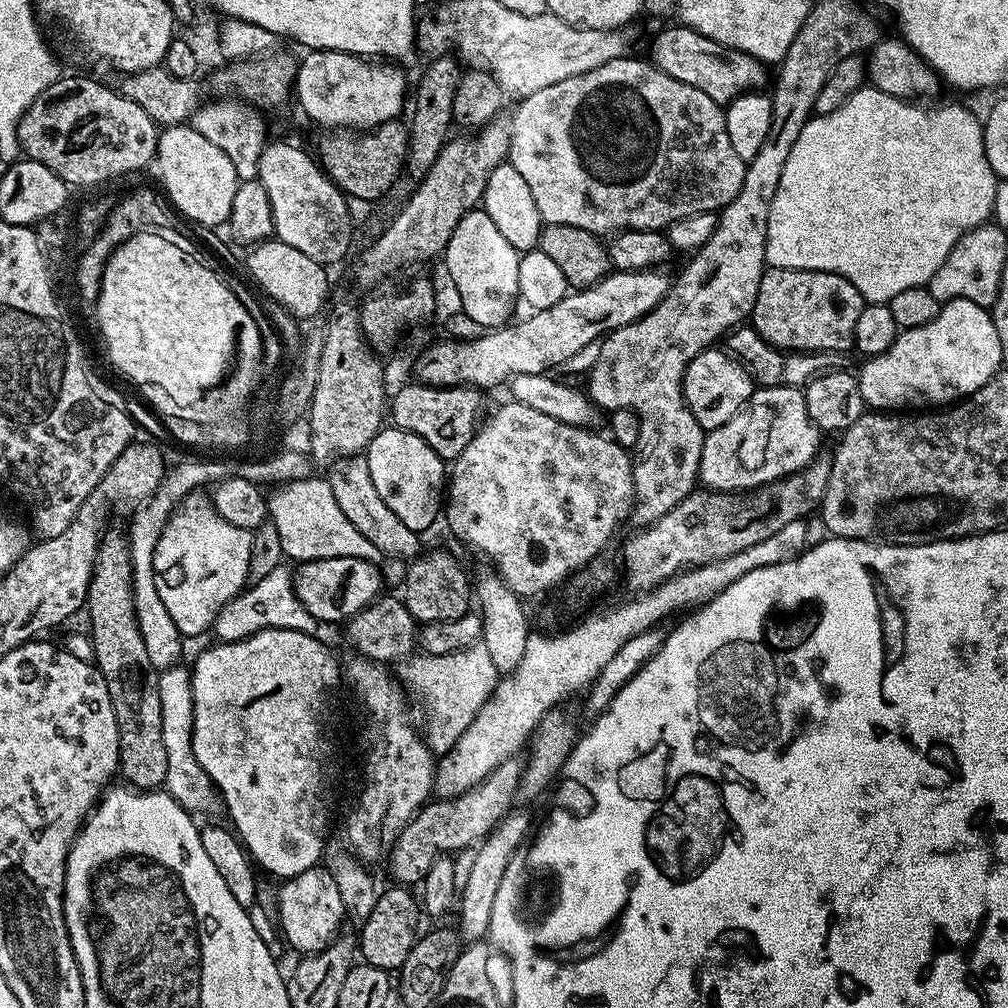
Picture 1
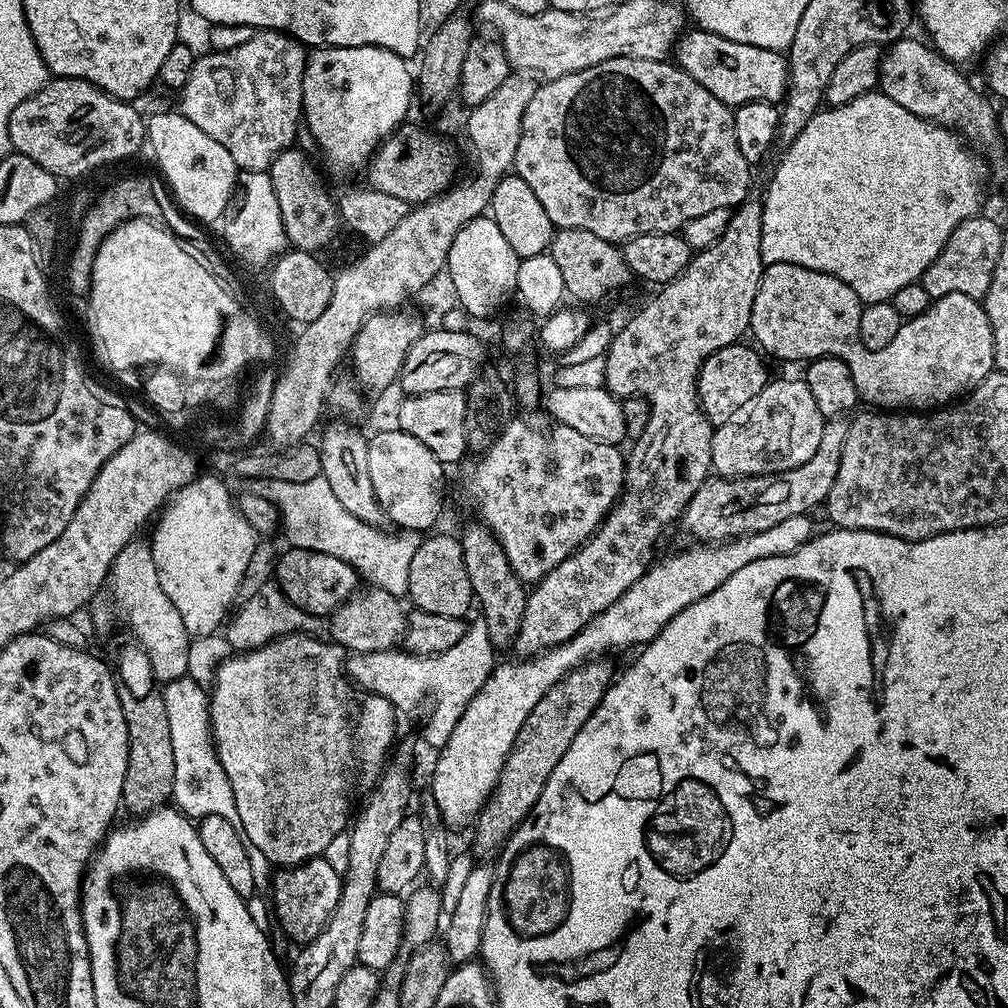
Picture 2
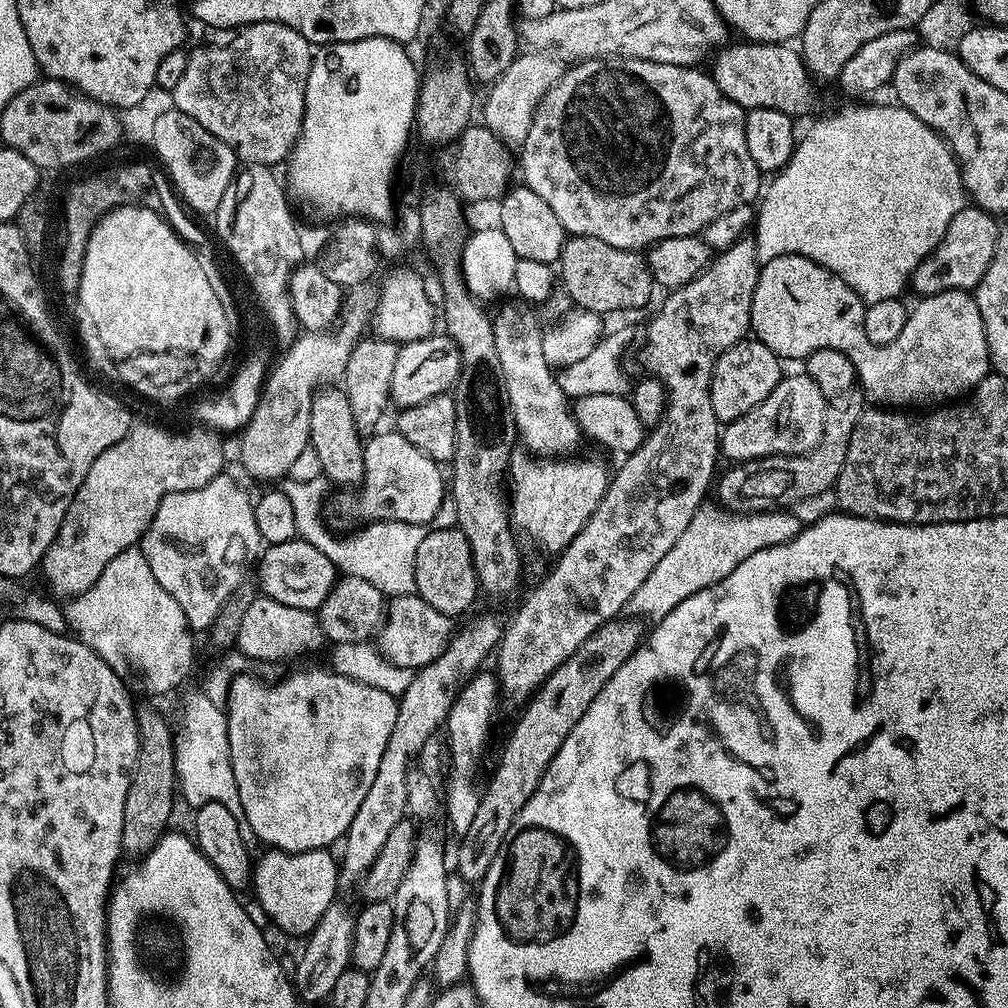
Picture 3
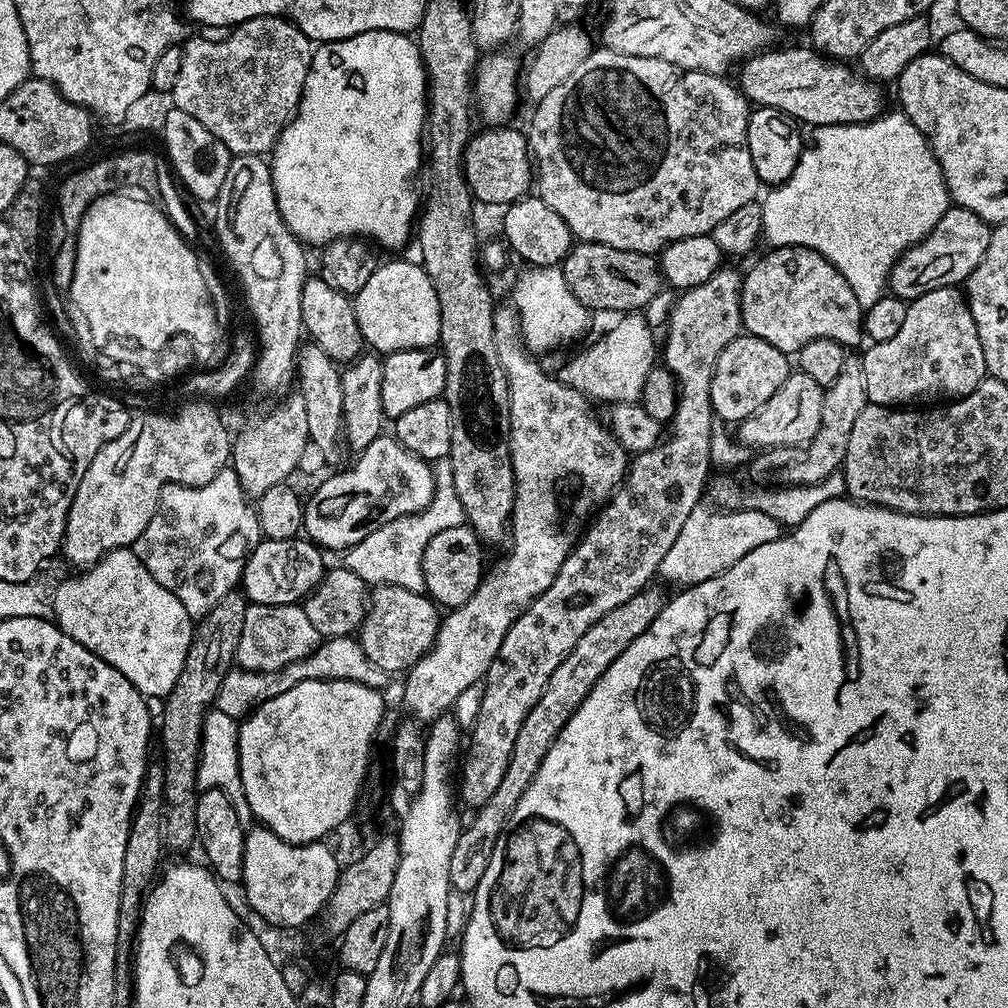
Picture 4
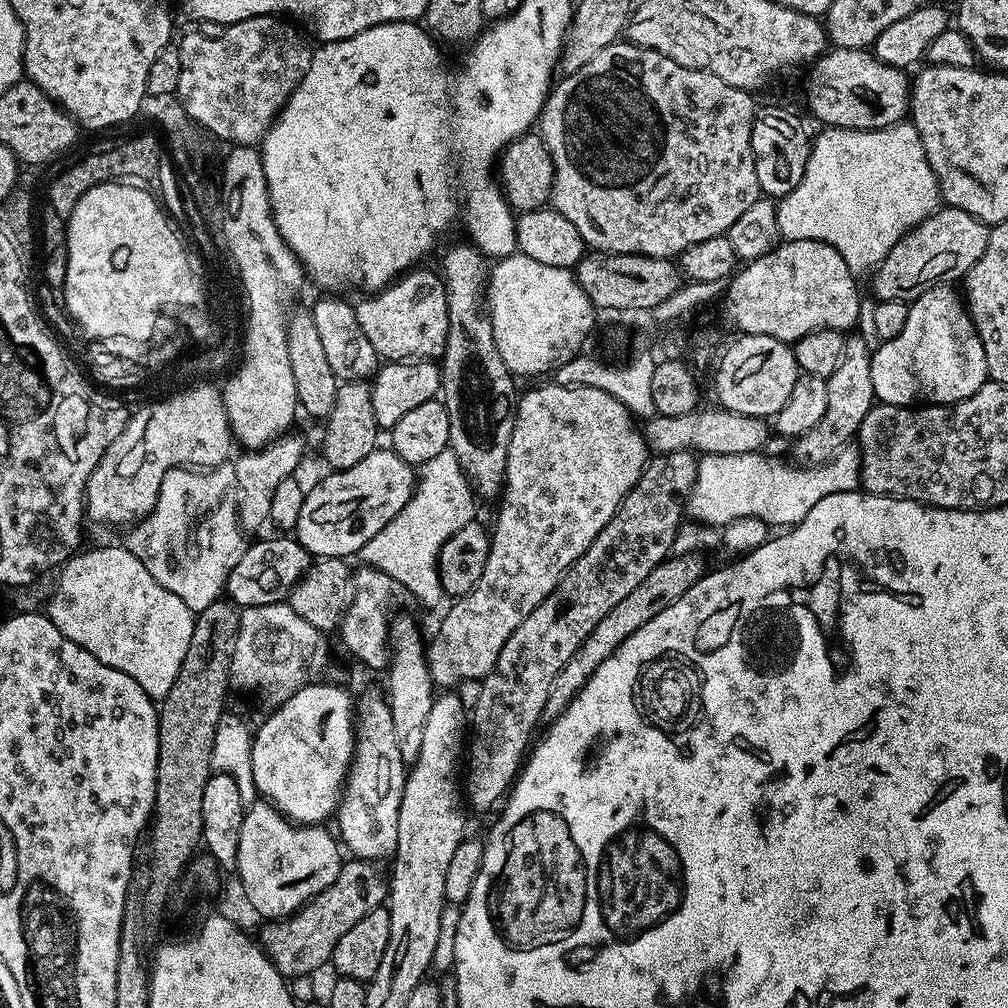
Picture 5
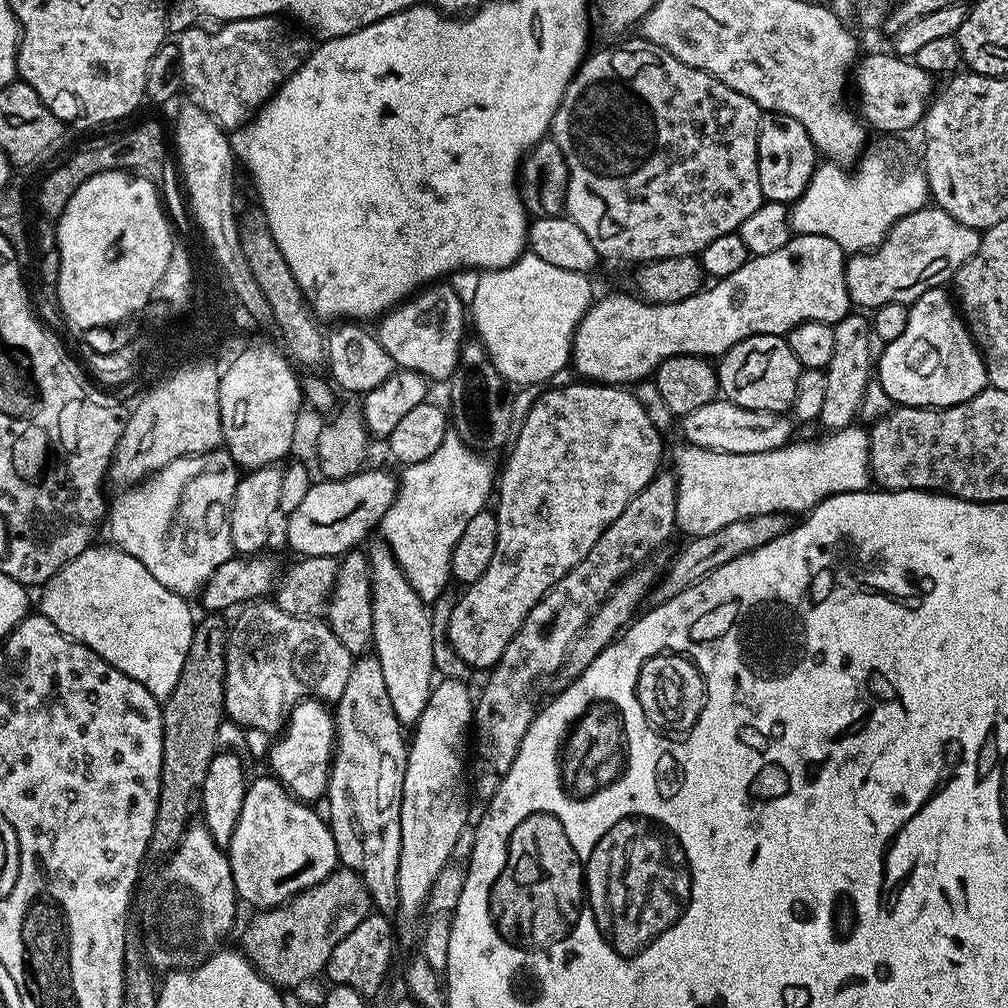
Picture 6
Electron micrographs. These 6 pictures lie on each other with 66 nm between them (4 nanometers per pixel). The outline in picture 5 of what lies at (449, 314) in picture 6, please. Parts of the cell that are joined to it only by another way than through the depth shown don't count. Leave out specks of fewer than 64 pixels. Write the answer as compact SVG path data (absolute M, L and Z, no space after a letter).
M415 268L397 277L387 288L377 294L363 297L364 300L355 305L356 317L362 332L366 334L370 344L381 359L391 362L394 360L410 359L439 359L445 350L446 335L449 333L449 311L446 305L444 281L433 269L422 270Z

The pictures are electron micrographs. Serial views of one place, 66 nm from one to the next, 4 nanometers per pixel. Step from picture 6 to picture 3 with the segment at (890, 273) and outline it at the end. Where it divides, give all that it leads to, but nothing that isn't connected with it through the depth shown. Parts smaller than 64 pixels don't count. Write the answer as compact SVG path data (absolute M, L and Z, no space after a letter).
M966 206L958 210L946 234L942 234L942 242L938 242L931 254L912 271L911 291L916 291L916 296L923 298L955 288L975 290L978 282L982 282L982 274L986 274L994 258L999 237L1000 224L993 213L975 206Z

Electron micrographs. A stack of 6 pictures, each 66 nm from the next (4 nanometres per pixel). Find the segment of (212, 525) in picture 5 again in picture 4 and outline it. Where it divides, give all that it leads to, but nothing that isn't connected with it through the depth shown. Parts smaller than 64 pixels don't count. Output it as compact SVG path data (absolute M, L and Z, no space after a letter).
M229 466L201 488L167 484L150 526L142 530L131 549L152 577L186 606L186 614L201 618L241 583L244 562L261 539L256 509Z

